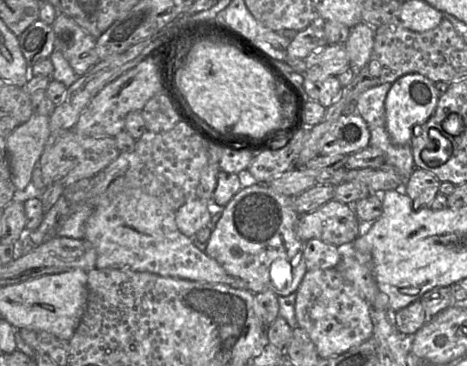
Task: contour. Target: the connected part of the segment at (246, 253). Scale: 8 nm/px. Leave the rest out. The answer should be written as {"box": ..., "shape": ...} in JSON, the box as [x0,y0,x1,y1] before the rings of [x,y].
{"box":[205,183,308,297],"shape":[[[267,183],[241,188],[222,209],[221,218],[206,243],[205,253],[229,275],[244,281],[253,294],[271,291],[276,296],[284,297],[296,293],[308,270],[303,254],[304,242],[296,233],[300,216],[293,207],[293,198],[276,192]]]}

